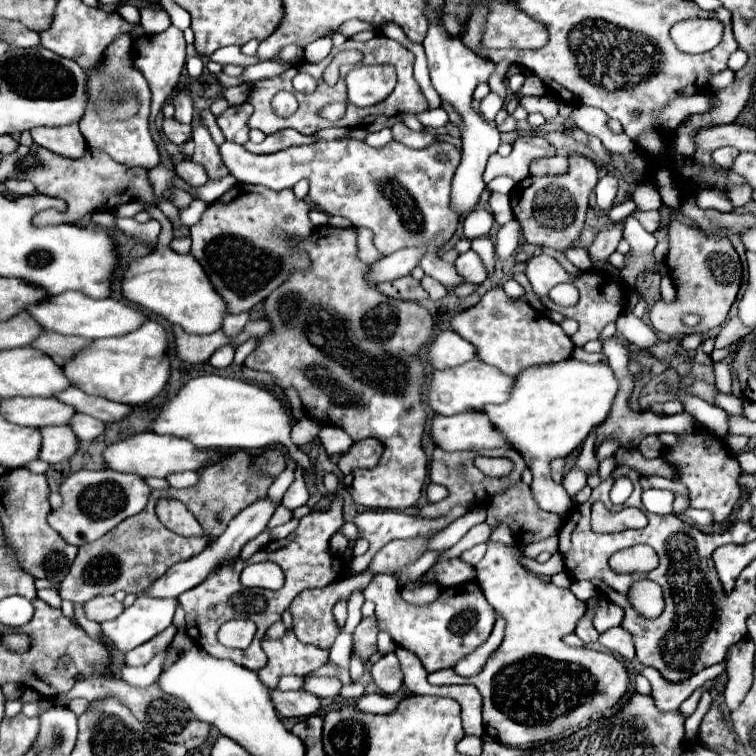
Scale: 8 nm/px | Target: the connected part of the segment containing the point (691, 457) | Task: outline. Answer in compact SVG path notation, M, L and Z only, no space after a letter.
M696 433L696 435L680 435L682 445L676 449L666 449L664 459L670 461L678 469L678 479L690 491L690 505L696 509L710 509L714 513L714 521L722 523L734 511L740 501L740 485L738 477L742 473L736 457L732 457L726 445L714 437L712 433Z

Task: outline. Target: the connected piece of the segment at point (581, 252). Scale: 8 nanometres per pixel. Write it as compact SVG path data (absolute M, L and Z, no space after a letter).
M576 247L572 251L566 251L568 261L572 261L580 271L588 269L588 261L586 261L586 249L584 247Z

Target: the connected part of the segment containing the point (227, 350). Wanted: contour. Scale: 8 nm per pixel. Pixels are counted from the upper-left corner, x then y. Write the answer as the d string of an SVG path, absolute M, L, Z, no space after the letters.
M222 347L218 353L212 355L210 365L216 369L226 369L232 363L232 357L234 357L234 347Z

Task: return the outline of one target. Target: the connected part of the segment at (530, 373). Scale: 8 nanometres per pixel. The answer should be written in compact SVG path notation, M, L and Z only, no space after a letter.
M566 359L560 363L526 367L514 381L510 399L502 405L486 405L484 413L488 415L494 429L498 429L506 443L516 449L532 471L532 497L538 501L540 509L564 515L570 511L572 503L566 489L552 481L550 461L570 455L586 435L598 427L614 401L618 391L618 381L606 363L588 365L576 359Z

